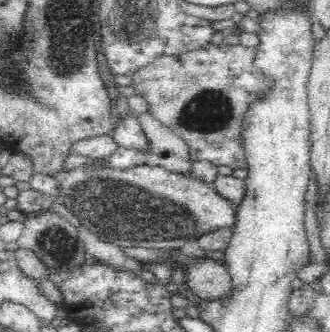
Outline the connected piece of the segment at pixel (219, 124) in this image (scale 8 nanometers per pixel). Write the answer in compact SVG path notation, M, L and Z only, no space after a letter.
M210 42L186 53L158 56L128 76L148 103L147 111L186 142L192 160L248 169L241 136L244 119L250 107L265 99L274 85L254 64L256 53L254 47Z

